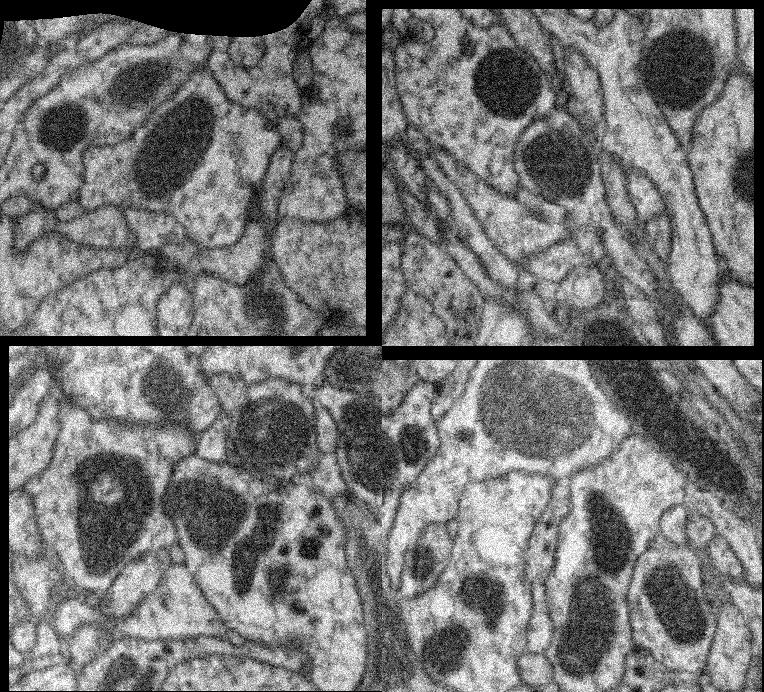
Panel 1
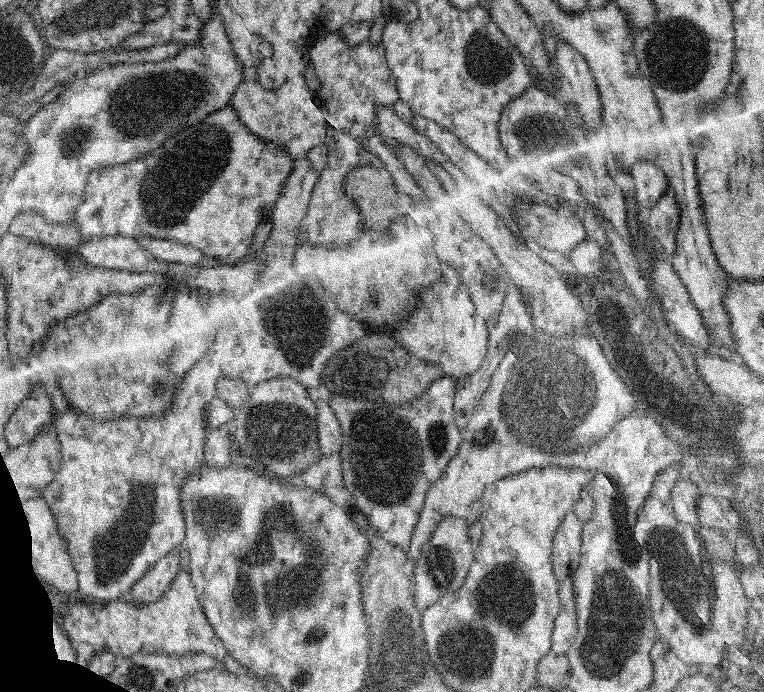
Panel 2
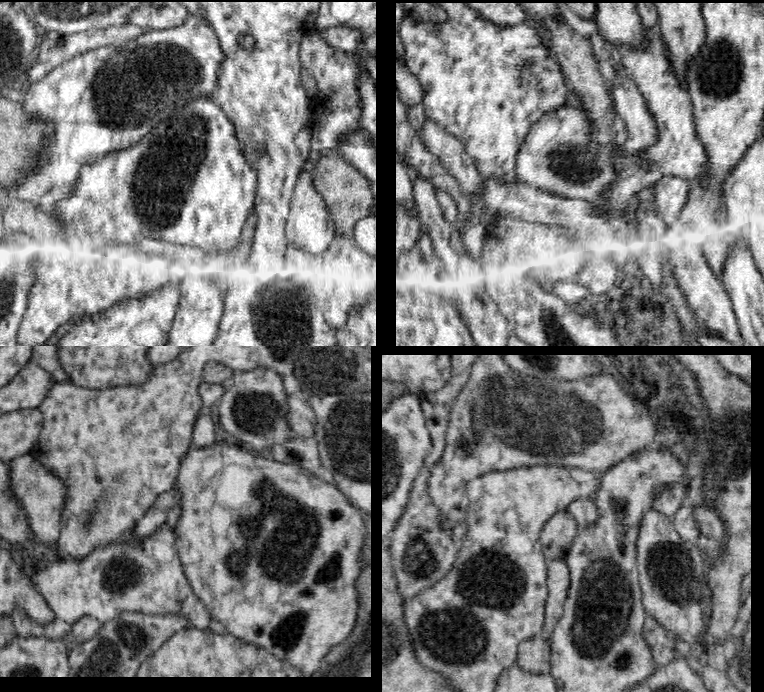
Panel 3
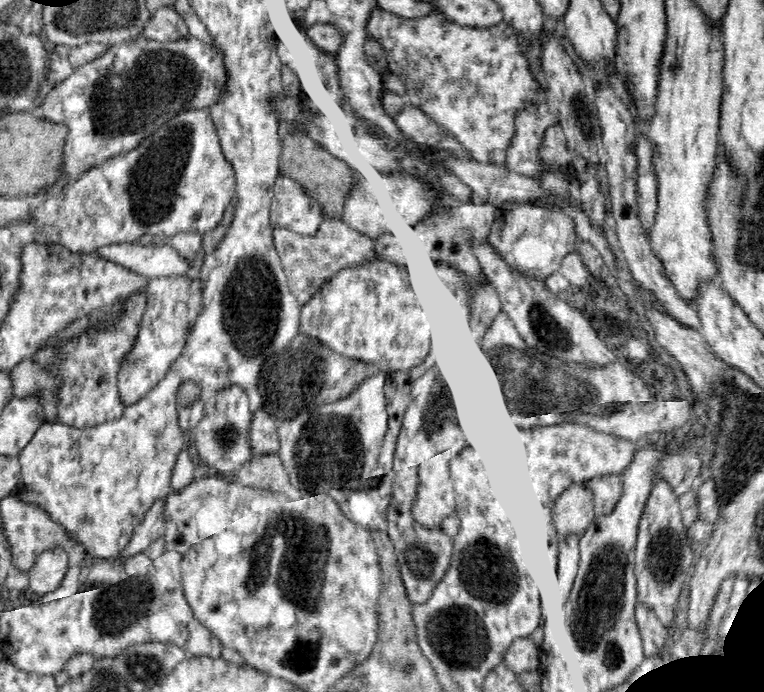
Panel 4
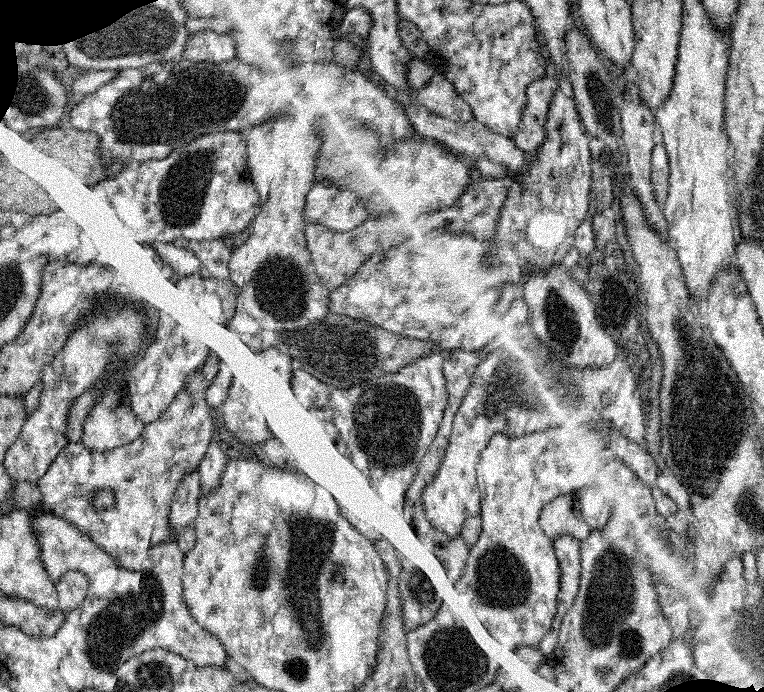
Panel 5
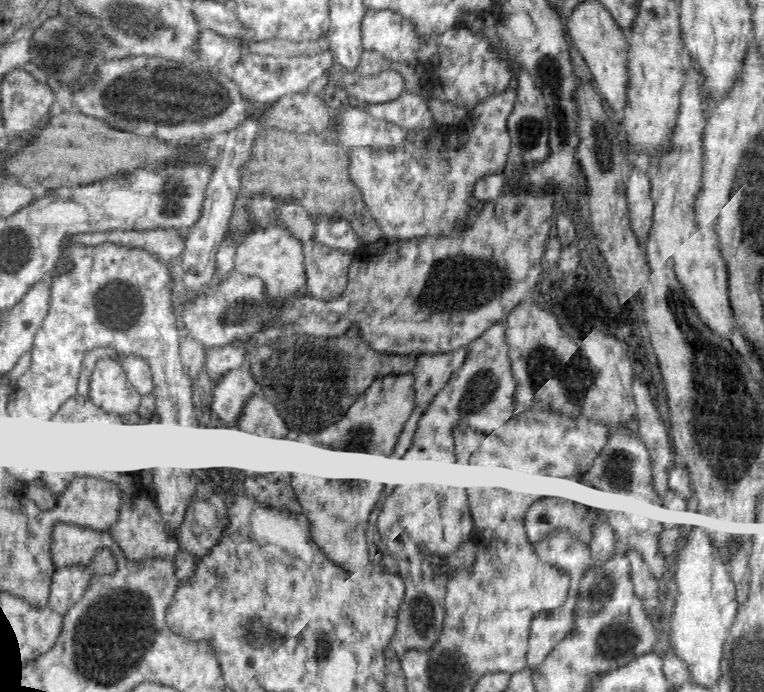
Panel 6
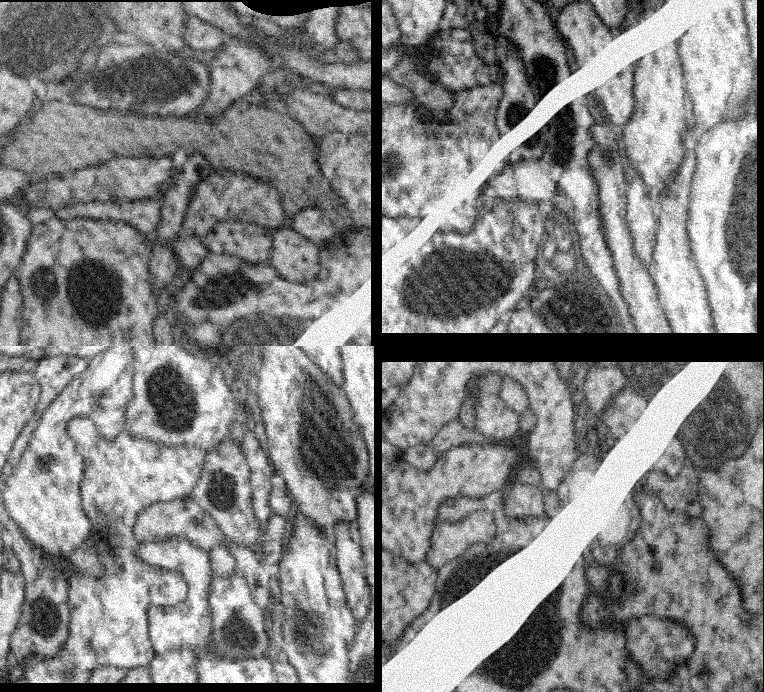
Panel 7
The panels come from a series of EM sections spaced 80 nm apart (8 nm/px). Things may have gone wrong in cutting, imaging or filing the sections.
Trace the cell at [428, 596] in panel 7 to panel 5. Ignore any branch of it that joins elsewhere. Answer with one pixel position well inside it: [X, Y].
[13, 611]

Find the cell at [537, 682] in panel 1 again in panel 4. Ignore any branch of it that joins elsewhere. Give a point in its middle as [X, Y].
[524, 656]

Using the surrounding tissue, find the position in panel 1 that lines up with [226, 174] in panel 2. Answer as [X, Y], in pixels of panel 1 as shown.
[210, 148]

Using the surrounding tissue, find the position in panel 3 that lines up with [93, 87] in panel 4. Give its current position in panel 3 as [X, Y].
[88, 74]

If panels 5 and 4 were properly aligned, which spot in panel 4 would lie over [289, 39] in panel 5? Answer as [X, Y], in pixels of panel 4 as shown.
[246, 34]

